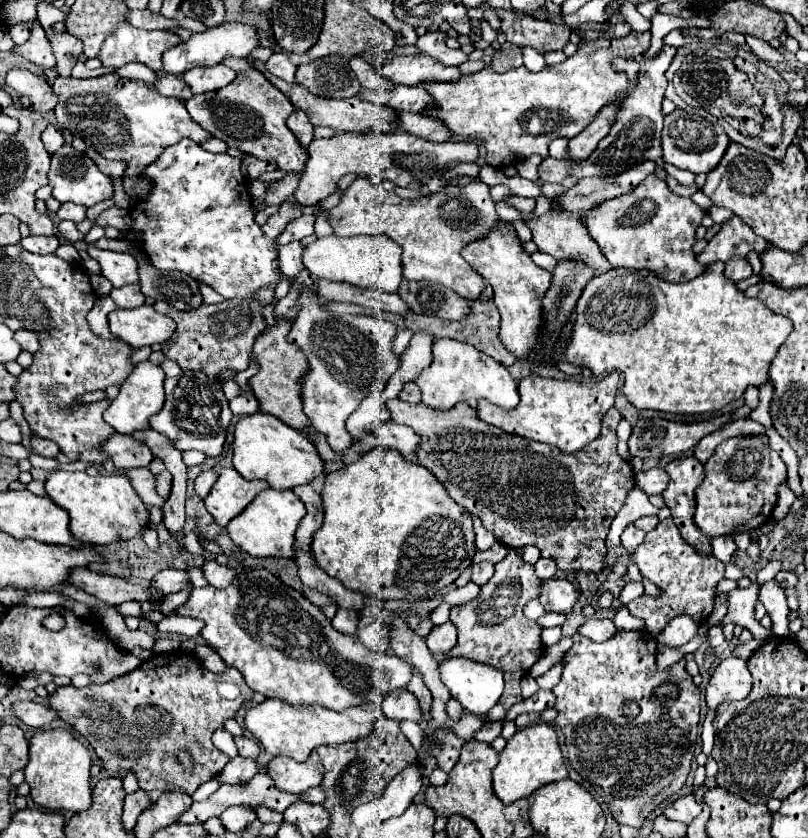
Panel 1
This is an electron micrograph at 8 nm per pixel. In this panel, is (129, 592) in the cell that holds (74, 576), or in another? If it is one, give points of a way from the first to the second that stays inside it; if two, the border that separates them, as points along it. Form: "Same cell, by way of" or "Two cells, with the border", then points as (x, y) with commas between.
Same cell, by way of (103, 586)

